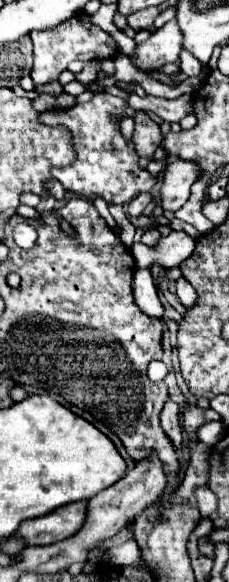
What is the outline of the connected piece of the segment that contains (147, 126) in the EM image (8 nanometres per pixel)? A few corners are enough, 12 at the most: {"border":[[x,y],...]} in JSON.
{"border":[[137,111],[137,153],[151,157],[161,139],[161,127],[147,113]]}

